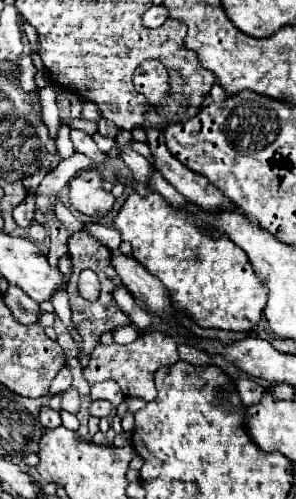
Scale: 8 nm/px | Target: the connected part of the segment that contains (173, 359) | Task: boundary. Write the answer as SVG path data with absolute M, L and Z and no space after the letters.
M160 330L142 332L132 344L98 344L94 352L90 354L90 362L86 368L82 368L82 378L94 386L100 380L116 380L126 396L142 398L146 402L152 402L156 398L156 386L152 384L154 372L162 366L174 366L178 362L176 342L166 336Z

